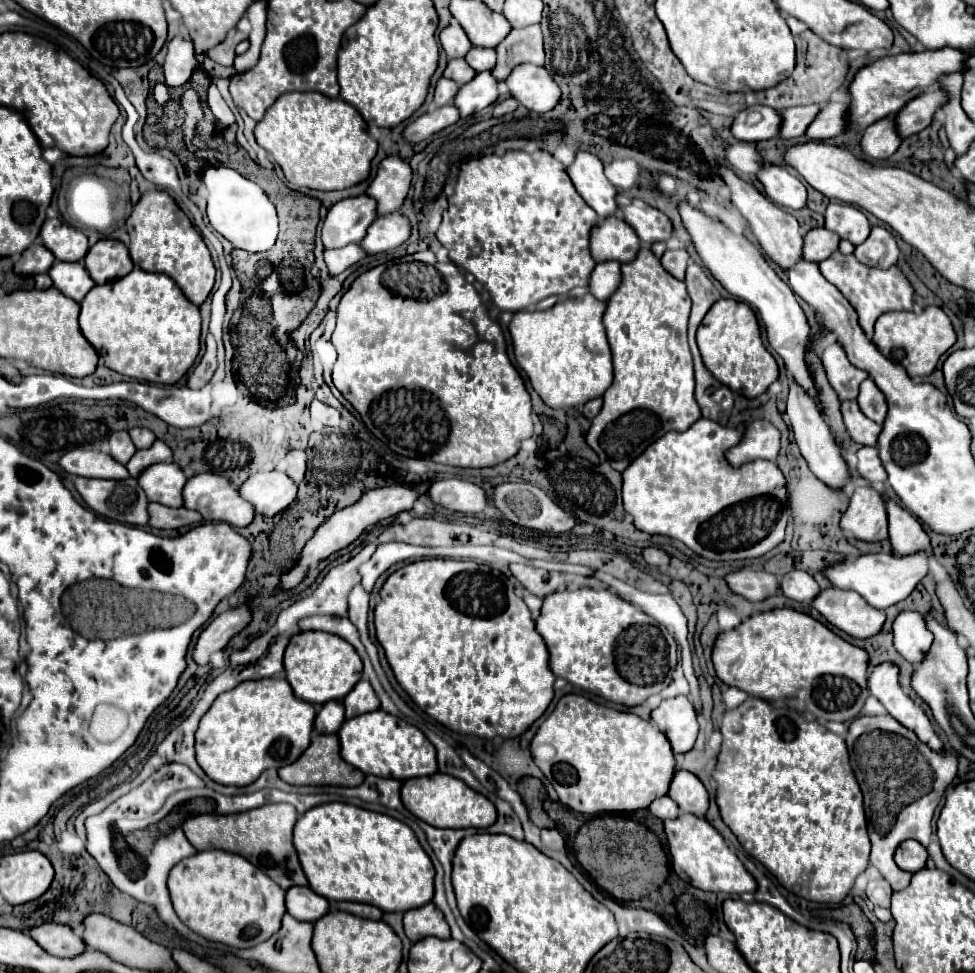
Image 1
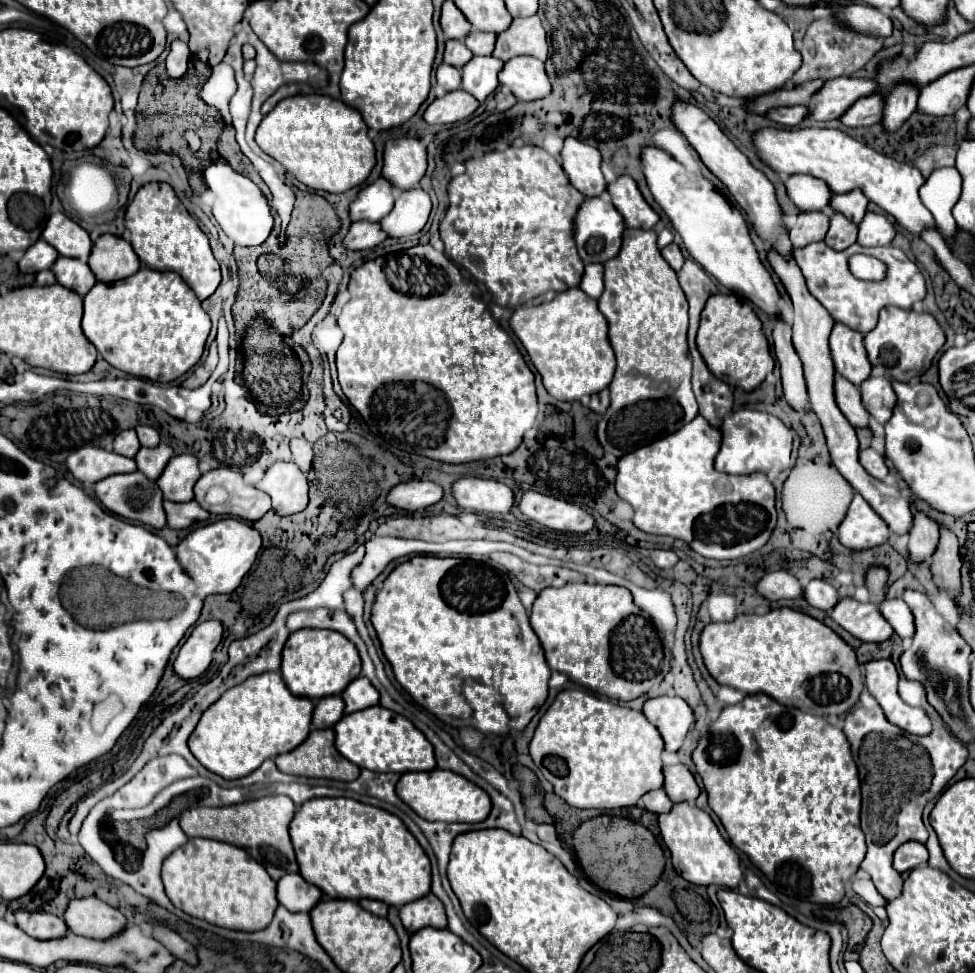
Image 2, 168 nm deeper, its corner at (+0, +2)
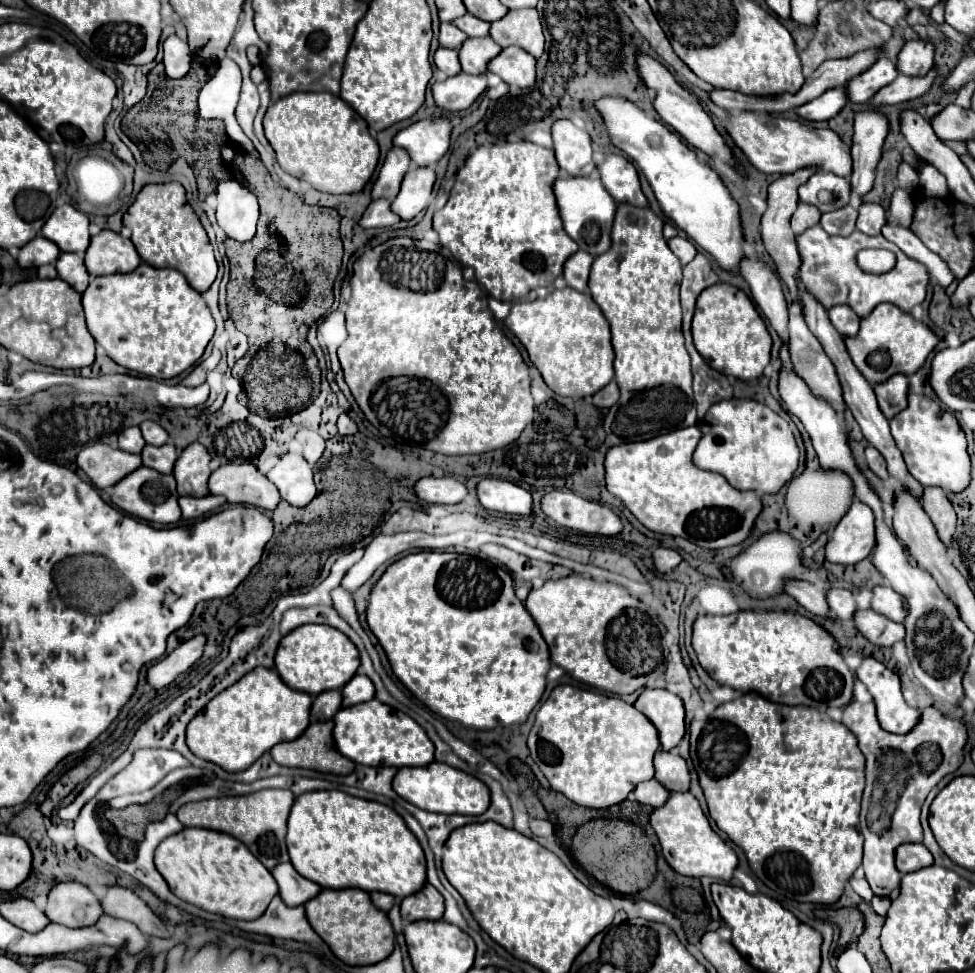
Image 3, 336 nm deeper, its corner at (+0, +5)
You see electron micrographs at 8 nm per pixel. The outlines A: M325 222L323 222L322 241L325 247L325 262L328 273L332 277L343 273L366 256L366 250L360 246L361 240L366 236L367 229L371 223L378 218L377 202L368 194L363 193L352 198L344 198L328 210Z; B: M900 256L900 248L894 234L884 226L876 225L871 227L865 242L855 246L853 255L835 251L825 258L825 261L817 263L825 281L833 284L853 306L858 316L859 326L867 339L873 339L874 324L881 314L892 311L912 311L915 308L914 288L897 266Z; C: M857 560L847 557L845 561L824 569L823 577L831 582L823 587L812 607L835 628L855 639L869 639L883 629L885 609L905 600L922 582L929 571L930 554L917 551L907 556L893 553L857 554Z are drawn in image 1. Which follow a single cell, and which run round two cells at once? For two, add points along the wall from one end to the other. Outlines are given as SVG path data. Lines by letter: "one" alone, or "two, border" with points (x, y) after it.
A: two, border (359, 243), (351, 242), (340, 247), (325, 249)
B: two, border (853, 254), (863, 264), (875, 268), (887, 268), (893, 264), (896, 265)
C: two, border (830, 585), (854, 590), (869, 604), (884, 611)

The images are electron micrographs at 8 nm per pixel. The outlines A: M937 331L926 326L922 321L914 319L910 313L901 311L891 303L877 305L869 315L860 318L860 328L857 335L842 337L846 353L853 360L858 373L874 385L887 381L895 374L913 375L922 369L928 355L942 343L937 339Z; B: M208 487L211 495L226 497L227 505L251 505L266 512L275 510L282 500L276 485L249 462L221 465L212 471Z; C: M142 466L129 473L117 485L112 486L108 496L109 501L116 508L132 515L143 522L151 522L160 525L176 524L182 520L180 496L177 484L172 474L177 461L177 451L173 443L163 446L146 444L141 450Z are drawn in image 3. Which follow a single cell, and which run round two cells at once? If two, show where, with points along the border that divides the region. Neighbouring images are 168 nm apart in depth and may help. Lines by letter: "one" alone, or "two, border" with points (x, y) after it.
A: one
B: one
C: two, border (142, 466), (149, 466), (161, 473), (171, 474)

